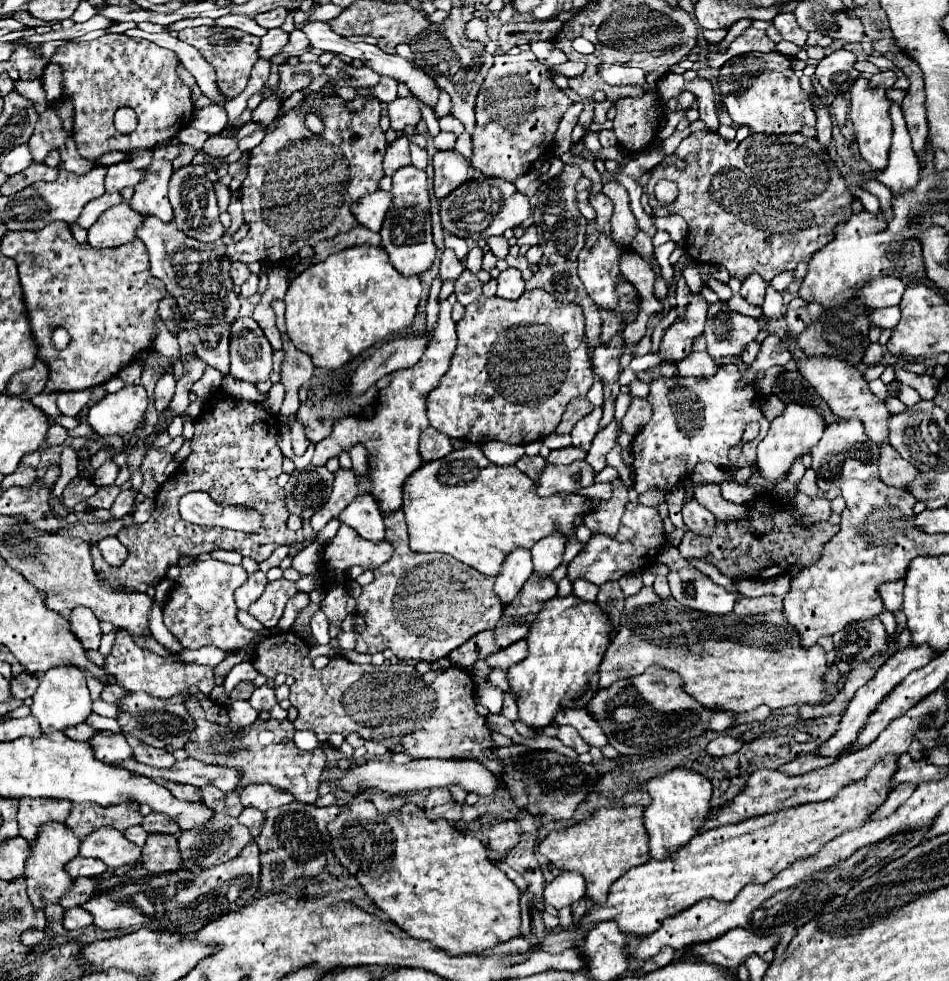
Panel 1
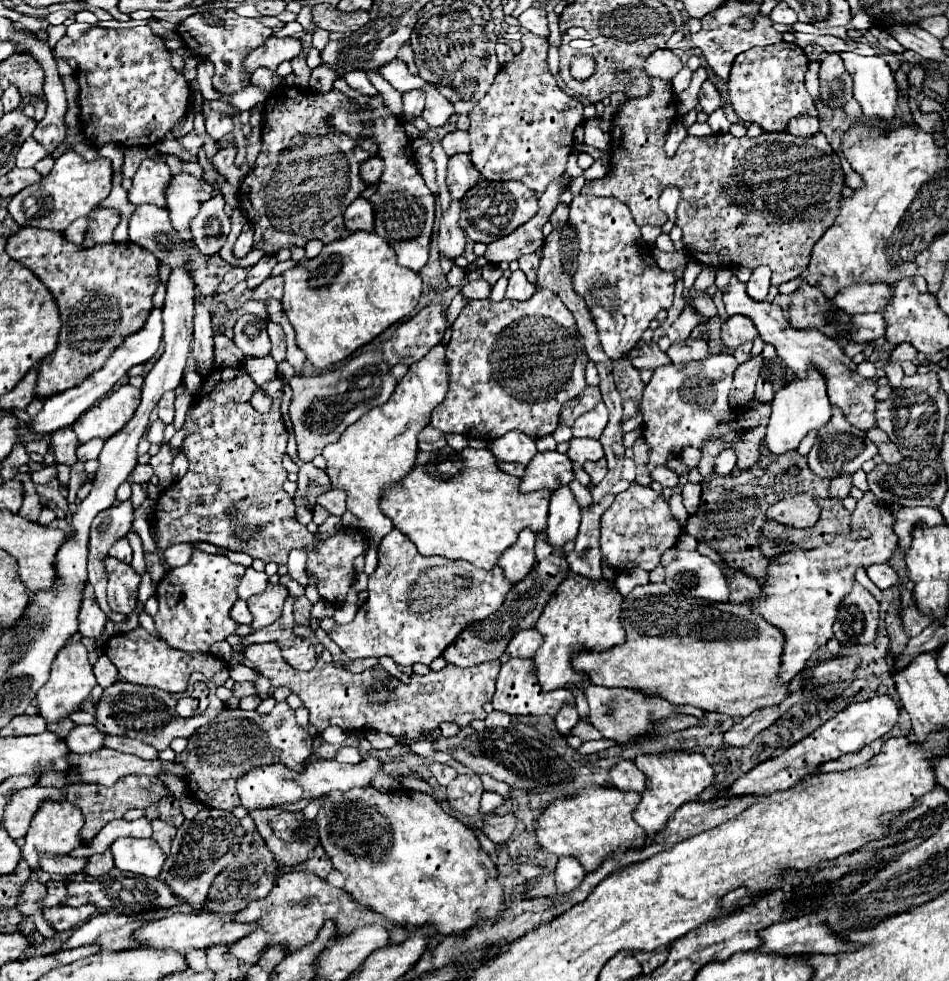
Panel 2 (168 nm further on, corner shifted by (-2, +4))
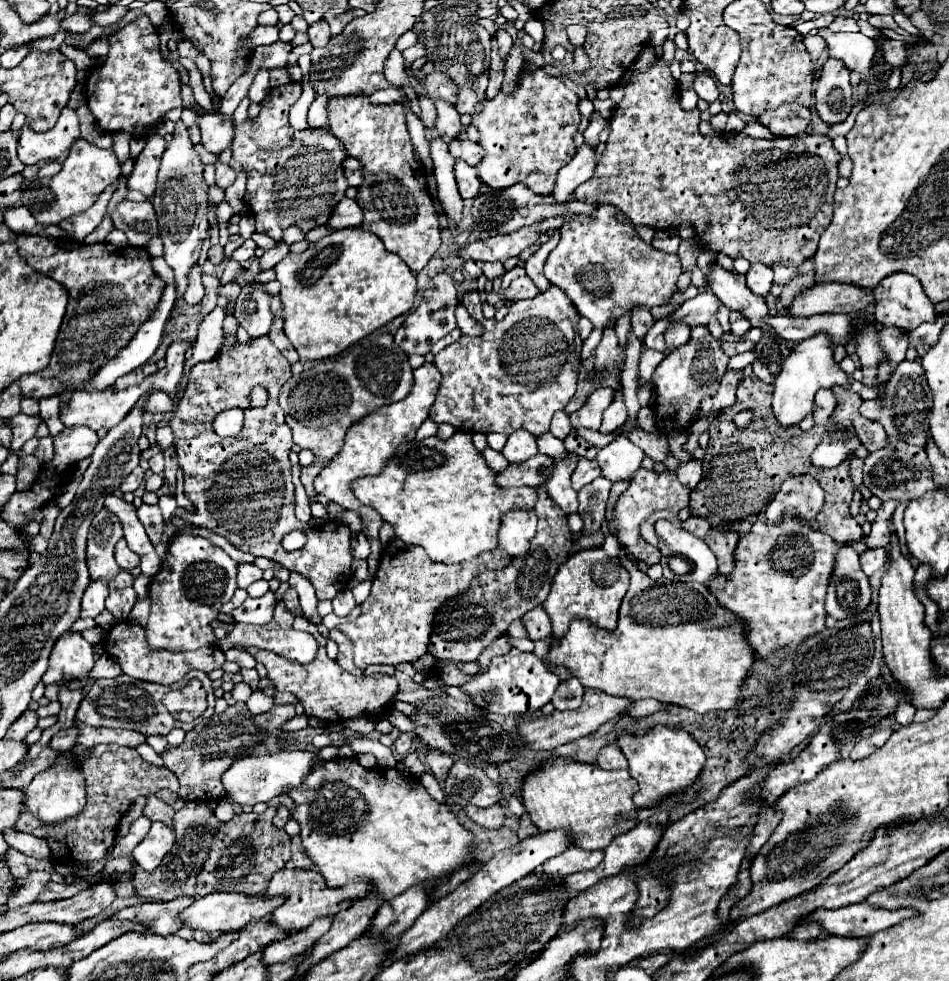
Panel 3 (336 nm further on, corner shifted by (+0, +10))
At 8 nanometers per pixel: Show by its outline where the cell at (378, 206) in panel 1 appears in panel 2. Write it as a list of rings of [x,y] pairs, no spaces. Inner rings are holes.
[[[358,197],[346,209],[346,229],[348,231],[372,231],[374,229],[374,207],[368,199]]]

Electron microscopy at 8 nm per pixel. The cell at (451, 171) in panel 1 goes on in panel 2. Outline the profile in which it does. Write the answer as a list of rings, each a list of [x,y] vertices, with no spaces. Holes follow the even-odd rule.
[[[458,153],[448,159],[448,191],[452,199],[462,199],[462,195],[480,181],[480,171],[474,167],[466,153]]]

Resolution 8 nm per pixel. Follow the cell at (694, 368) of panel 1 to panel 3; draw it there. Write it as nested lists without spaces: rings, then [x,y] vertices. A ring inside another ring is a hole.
[[[672,321],[672,323],[668,325],[668,329],[664,331],[664,339],[666,339],[668,349],[676,349],[676,347],[684,345],[684,343],[688,341],[688,337],[690,337],[690,327],[684,325],[684,323]]]

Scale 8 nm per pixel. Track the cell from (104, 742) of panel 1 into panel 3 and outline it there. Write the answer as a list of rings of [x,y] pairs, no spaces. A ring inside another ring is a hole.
[[[70,727],[70,729],[64,729],[60,733],[56,733],[52,739],[50,739],[50,749],[56,749],[56,751],[70,751],[76,747],[76,735],[78,735],[78,729],[76,727]]]

